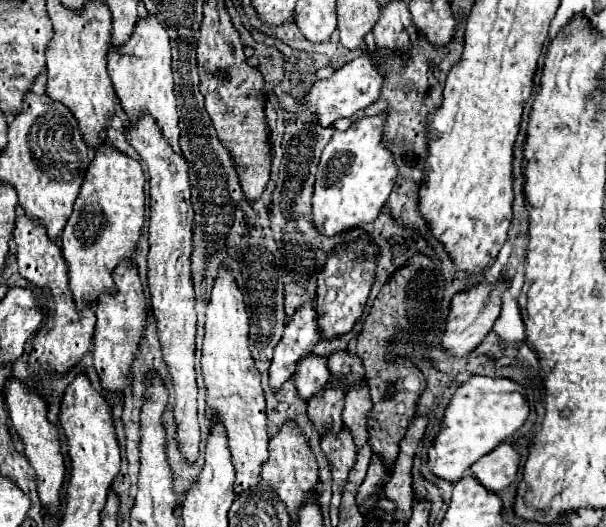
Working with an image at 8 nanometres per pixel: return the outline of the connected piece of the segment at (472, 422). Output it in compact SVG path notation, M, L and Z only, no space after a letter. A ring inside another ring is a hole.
M472 376L462 382L448 402L440 432L428 450L428 470L448 482L464 478L478 458L492 452L526 422L530 408L520 390L524 390L520 384L506 378Z

